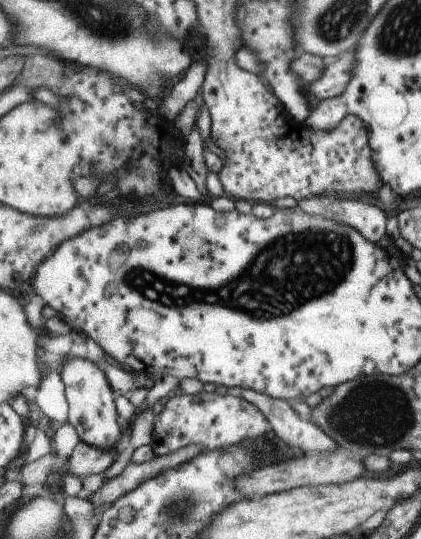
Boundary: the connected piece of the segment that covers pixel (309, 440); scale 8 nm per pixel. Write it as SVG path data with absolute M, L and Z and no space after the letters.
M252 389L244 390L241 395L265 414L274 435L285 442L289 448L298 447L304 453L306 451L335 452L340 449L336 440L331 435L327 435L315 421L303 421L301 417L296 417L293 407L287 400Z

